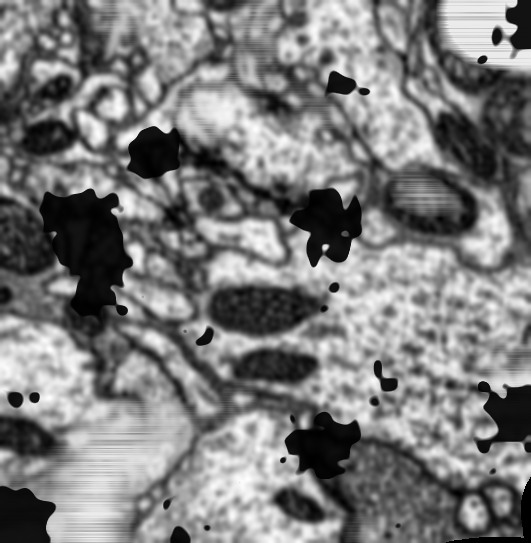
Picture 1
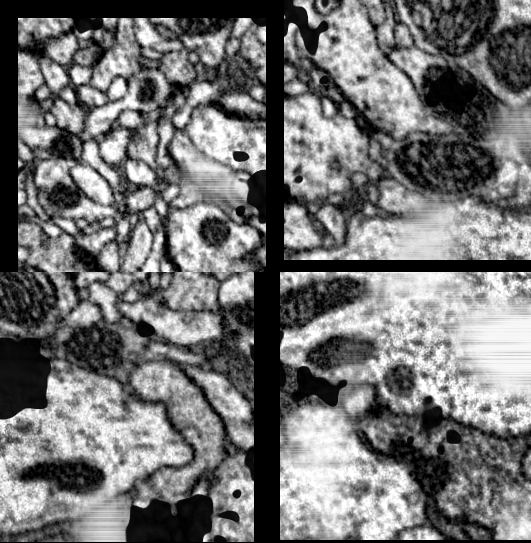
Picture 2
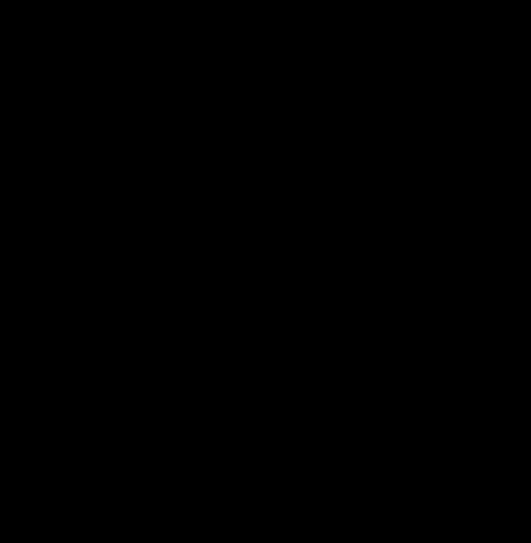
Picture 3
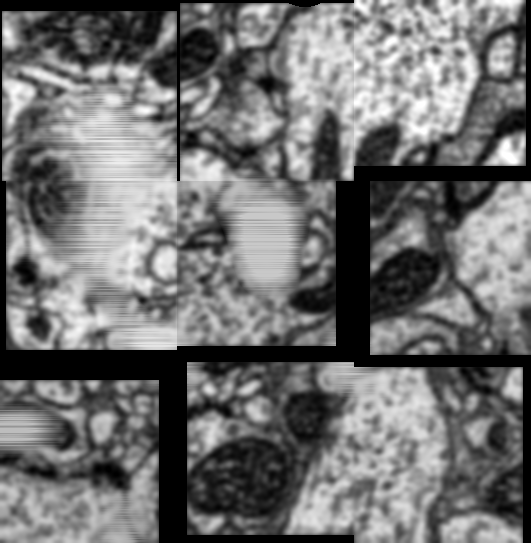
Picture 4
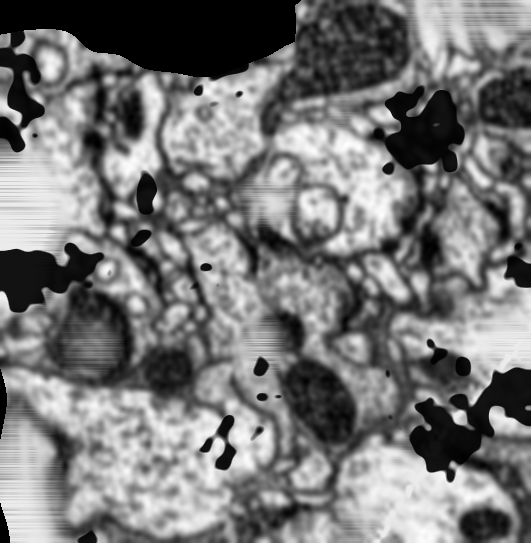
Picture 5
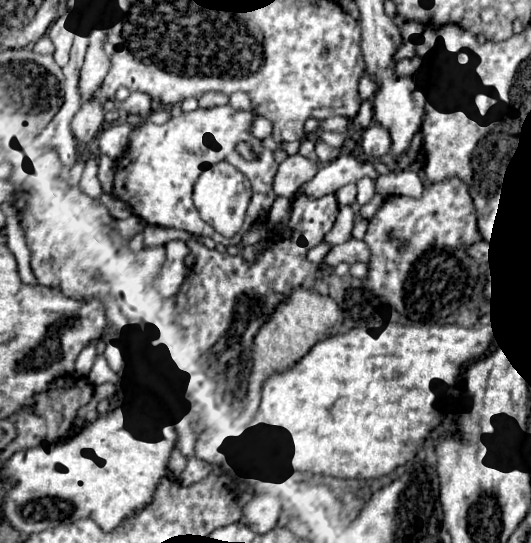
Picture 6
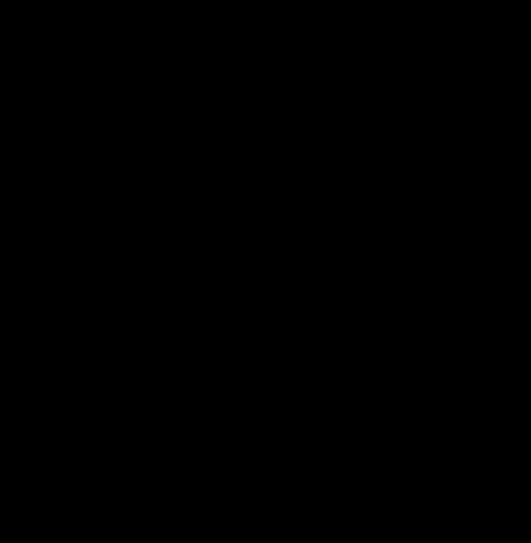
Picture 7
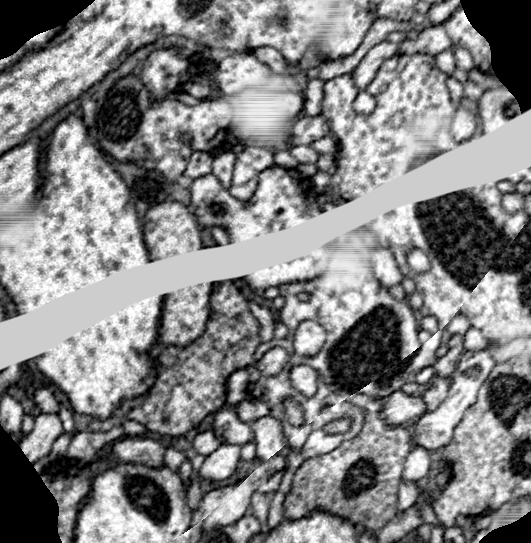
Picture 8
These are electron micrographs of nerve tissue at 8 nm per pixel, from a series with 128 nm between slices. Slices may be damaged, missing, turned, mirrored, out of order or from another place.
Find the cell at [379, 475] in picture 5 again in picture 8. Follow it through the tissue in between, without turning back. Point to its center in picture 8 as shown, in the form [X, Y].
[127, 540]

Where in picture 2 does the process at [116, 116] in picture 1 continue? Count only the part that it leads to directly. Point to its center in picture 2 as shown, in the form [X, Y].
[113, 149]

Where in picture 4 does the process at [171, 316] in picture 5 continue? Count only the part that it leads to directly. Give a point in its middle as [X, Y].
[259, 409]

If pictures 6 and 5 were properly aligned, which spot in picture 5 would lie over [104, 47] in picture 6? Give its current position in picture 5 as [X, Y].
[429, 66]

